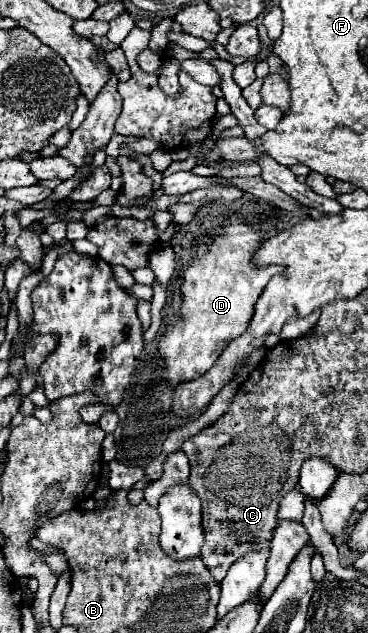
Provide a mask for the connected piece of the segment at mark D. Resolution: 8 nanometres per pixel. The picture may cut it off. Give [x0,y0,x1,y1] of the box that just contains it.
[158,212,282,386]

